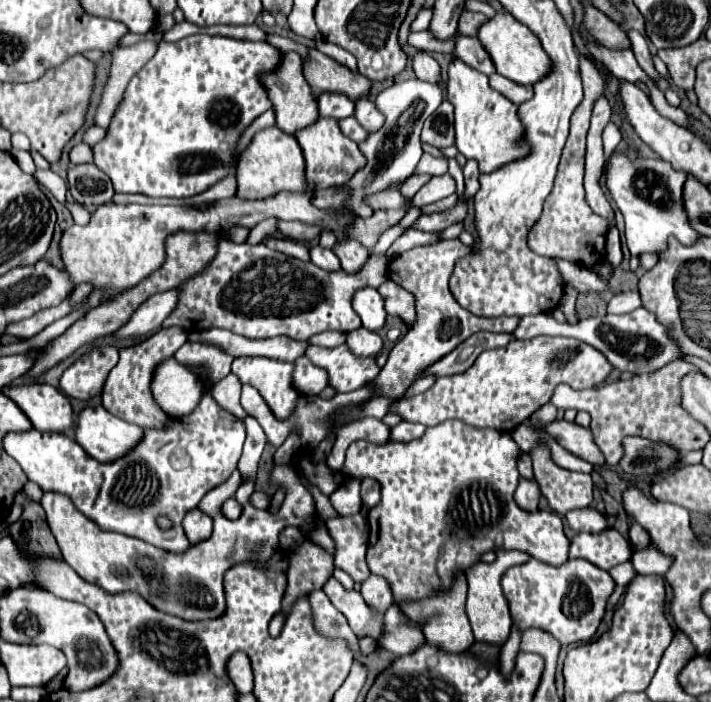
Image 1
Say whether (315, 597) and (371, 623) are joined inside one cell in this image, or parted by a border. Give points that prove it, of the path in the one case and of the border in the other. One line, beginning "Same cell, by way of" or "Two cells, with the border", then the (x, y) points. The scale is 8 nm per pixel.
Two cells, with the border (323, 590), (331, 604), (345, 616), (349, 626), (358, 637)

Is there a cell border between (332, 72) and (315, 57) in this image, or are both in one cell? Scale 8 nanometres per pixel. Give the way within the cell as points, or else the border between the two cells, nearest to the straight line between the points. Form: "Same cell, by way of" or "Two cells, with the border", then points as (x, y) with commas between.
Same cell, by way of (326, 62)

